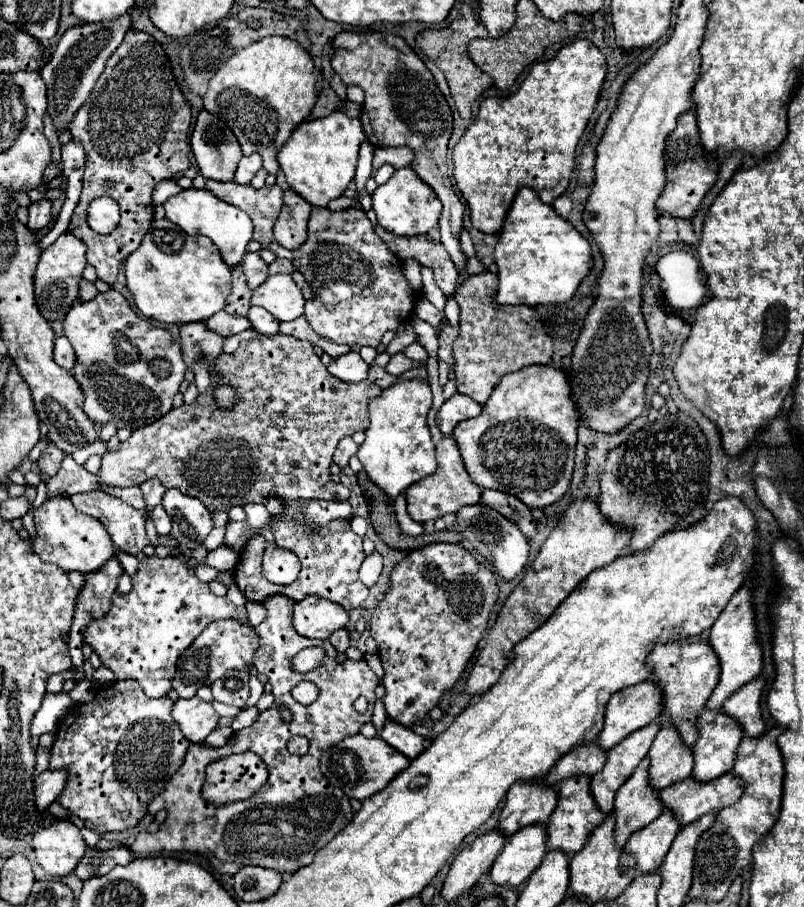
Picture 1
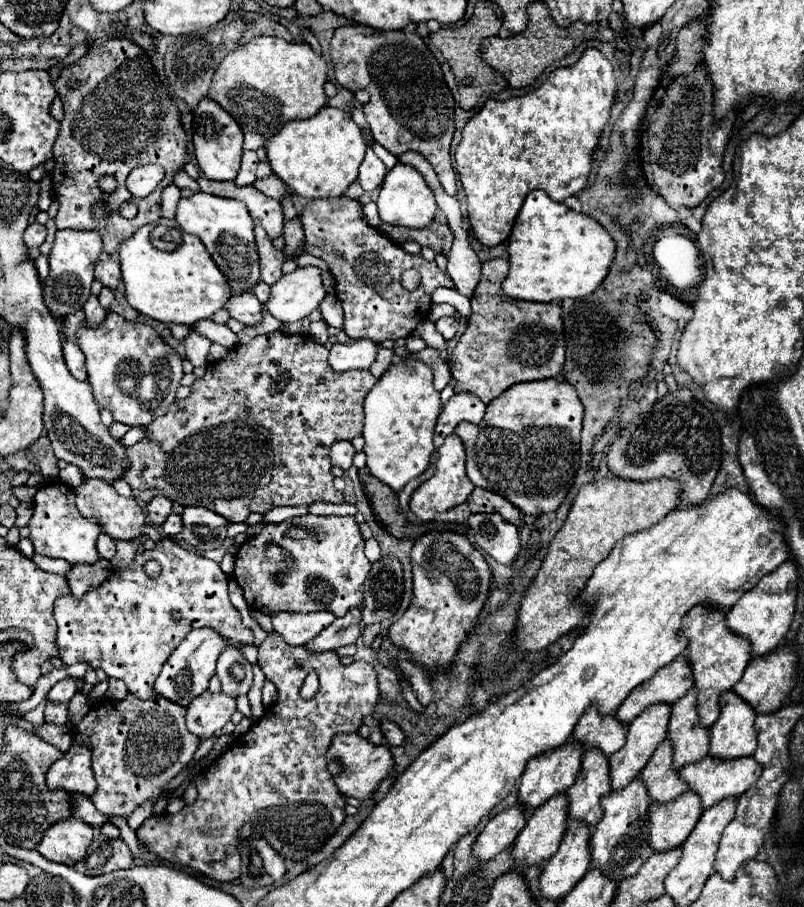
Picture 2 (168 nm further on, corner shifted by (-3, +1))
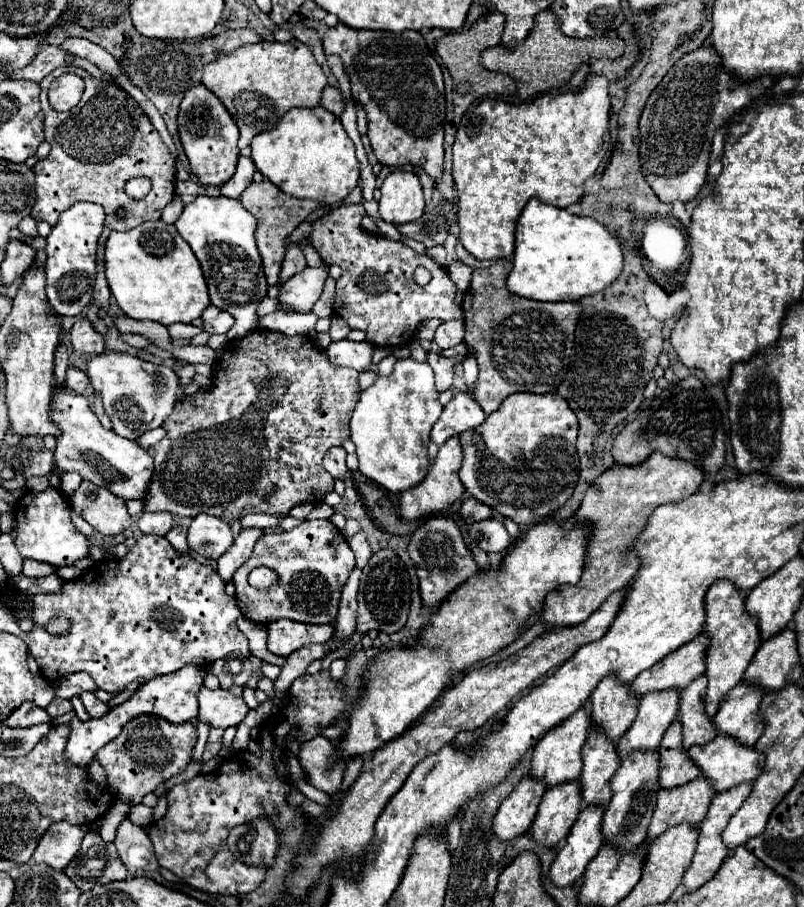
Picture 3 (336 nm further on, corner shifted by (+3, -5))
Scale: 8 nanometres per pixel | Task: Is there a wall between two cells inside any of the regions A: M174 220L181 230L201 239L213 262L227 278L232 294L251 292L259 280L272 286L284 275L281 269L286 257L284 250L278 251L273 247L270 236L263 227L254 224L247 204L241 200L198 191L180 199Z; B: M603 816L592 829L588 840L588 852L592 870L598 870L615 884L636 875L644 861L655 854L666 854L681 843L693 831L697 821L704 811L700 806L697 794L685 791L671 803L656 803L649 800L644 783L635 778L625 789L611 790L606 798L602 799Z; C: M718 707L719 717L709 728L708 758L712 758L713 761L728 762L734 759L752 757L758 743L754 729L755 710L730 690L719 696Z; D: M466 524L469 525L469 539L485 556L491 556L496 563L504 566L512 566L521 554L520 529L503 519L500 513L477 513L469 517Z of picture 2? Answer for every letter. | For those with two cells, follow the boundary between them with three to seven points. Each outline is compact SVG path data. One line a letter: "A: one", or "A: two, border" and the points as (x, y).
A: two, border (255, 225), (253, 227), (253, 235), (258, 256), (257, 262), (260, 279)
B: two, border (651, 801), (648, 806), (646, 826), (647, 842), (652, 851)
C: one
D: one

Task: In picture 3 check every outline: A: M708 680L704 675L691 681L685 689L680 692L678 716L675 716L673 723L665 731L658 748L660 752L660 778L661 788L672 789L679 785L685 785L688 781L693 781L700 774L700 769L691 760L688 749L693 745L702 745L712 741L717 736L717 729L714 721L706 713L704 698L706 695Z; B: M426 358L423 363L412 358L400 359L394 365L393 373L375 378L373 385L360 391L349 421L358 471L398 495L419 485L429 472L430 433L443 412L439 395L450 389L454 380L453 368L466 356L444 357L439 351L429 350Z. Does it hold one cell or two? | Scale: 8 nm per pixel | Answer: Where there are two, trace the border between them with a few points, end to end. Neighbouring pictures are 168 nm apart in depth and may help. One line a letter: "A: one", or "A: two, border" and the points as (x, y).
A: two, border (679, 715), (681, 721), (681, 744), (687, 750)
B: two, border (425, 362), (432, 368), (434, 387), (439, 394)

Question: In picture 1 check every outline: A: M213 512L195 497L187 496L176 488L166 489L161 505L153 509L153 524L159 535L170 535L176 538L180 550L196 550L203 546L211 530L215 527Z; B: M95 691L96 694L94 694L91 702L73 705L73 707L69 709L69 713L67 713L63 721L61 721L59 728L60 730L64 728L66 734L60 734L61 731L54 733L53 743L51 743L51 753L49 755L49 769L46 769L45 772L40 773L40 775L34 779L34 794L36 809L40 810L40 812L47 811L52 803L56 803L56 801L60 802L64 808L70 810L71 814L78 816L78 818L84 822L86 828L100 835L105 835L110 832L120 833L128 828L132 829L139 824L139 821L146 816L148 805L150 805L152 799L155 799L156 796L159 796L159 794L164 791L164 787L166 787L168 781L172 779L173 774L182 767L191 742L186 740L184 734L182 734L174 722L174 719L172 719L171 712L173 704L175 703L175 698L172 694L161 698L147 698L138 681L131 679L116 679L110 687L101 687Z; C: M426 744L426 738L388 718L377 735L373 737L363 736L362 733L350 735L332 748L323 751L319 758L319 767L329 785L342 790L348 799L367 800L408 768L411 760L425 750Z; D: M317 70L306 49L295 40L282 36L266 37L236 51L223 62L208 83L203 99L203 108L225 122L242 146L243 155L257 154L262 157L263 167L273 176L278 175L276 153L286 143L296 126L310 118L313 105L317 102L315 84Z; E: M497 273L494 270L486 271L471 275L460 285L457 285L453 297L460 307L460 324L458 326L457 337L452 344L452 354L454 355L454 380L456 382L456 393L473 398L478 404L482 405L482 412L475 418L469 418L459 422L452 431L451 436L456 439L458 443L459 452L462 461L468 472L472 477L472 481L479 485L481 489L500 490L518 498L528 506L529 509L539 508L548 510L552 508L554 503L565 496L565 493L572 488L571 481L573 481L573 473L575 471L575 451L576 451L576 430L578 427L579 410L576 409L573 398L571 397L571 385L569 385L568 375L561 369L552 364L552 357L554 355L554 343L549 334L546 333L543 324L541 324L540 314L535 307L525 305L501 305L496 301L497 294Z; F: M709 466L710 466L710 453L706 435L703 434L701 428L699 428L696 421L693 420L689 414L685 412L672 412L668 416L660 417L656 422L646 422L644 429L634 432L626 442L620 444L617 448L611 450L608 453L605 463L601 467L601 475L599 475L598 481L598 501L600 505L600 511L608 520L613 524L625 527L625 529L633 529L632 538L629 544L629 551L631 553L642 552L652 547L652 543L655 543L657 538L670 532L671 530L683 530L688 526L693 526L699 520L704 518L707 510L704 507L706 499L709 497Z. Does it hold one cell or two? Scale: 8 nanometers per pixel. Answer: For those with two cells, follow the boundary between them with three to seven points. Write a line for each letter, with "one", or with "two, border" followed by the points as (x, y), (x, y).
A: two, border (160, 505), (164, 508), (171, 521), (171, 533)
B: two, border (49, 769), (60, 768), (66, 773), (65, 784), (57, 800)
C: two, border (378, 733), (397, 751), (410, 760)
D: one
E: two, border (551, 364), (527, 365), (519, 370), (509, 372), (493, 387), (492, 392), (482, 405)
F: one

